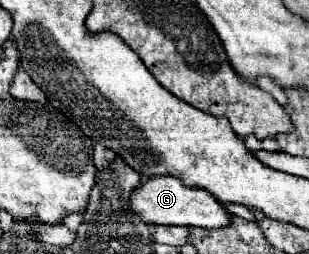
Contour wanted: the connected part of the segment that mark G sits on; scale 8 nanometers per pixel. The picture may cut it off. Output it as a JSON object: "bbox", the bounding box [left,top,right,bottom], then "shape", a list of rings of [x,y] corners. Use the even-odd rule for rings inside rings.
{"bbox":[133,177,231,229],"shape":[[[153,177],[133,191],[133,211],[149,225],[187,225],[203,229],[221,229],[231,223],[231,213],[209,191],[185,187],[177,177]]]}

